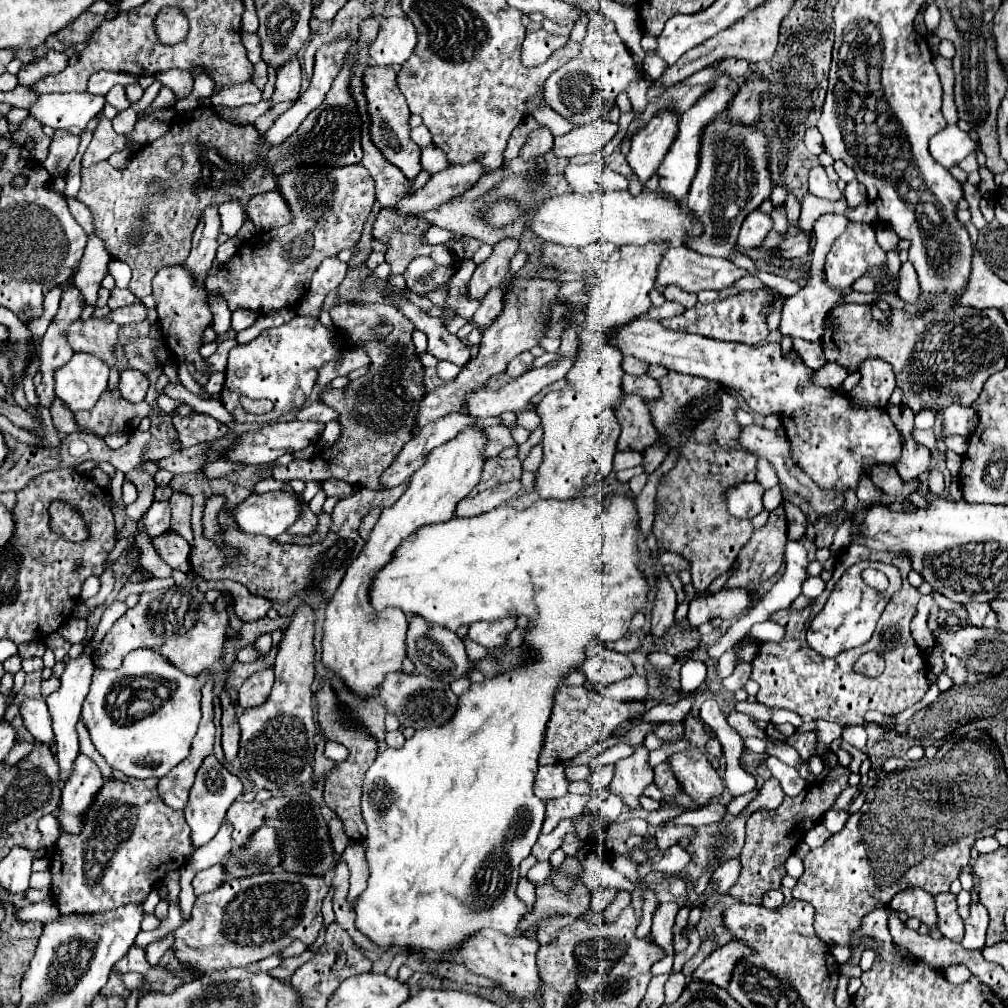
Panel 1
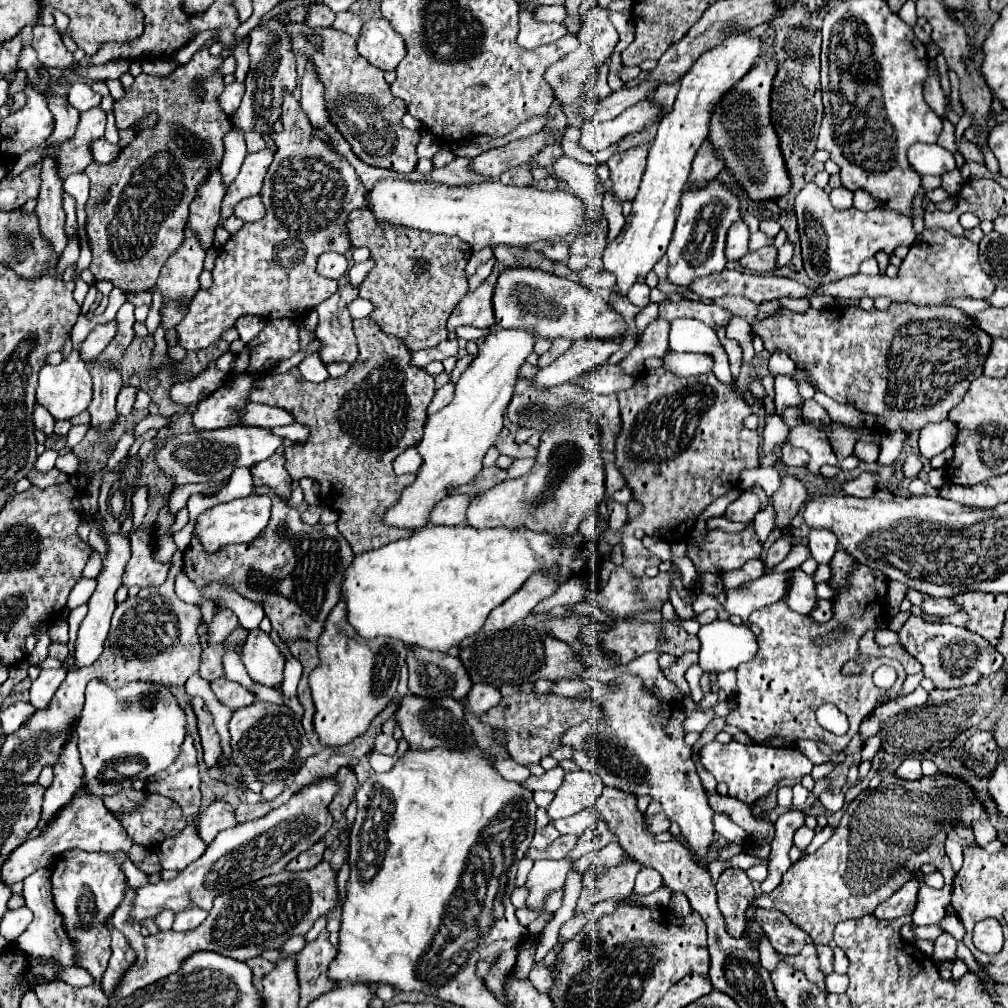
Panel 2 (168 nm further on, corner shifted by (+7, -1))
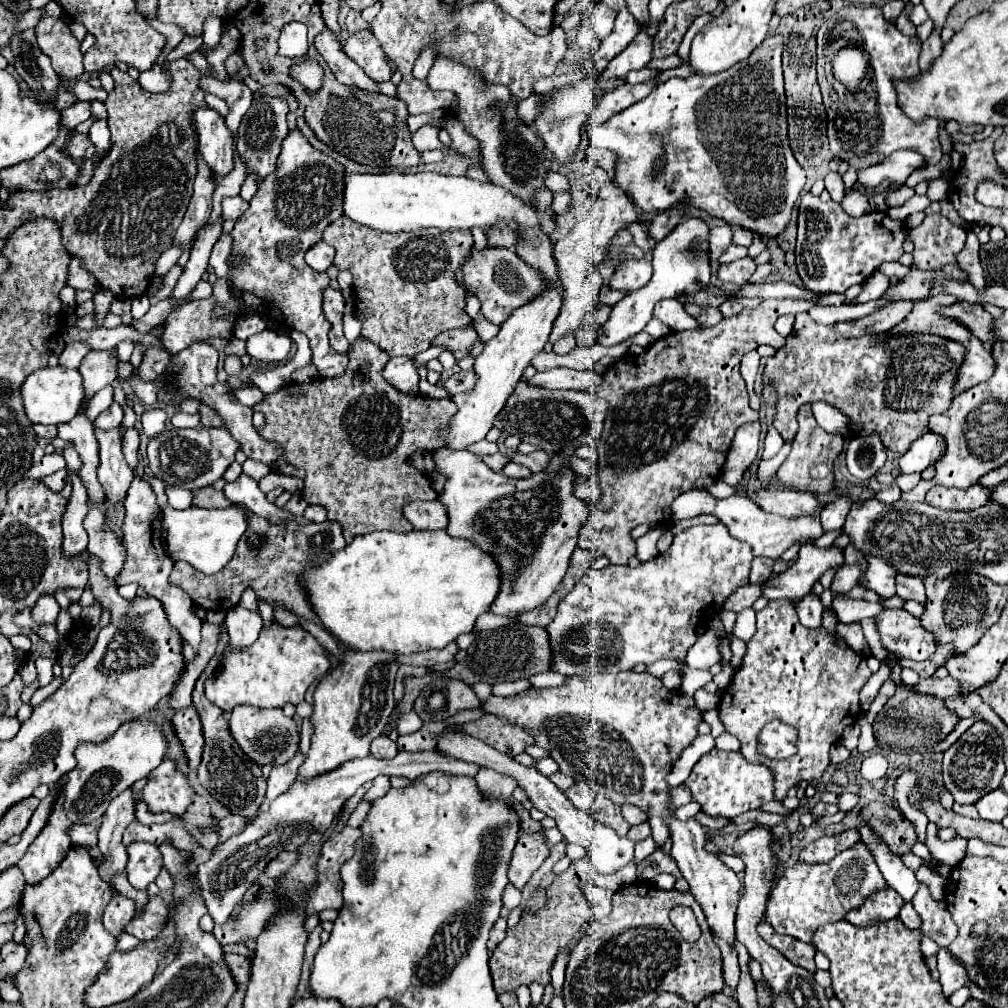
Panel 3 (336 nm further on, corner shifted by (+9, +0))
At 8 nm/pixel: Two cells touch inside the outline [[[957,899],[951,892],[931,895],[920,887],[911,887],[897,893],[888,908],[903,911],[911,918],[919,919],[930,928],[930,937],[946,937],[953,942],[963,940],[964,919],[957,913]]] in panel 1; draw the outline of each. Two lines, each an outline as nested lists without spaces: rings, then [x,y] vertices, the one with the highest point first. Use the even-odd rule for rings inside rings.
[[[911,887],[897,893],[889,902],[888,908],[896,912],[903,911],[909,917],[919,919],[921,924],[927,924],[930,928],[930,937],[942,937],[938,925],[936,925],[937,912],[934,896],[920,887]]]
[[[951,892],[938,893],[934,895],[938,929],[942,937],[953,942],[963,940],[965,928],[964,919],[957,913],[957,899]]]

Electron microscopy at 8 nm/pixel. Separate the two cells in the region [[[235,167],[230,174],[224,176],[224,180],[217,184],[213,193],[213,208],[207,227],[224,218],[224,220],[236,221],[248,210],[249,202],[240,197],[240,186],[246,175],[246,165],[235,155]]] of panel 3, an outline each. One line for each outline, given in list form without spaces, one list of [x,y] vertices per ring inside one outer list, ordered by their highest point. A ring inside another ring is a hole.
[[[238,154],[235,155],[235,167],[230,174],[224,176],[224,180],[217,184],[217,188],[213,193],[213,208],[211,211],[210,220],[207,223],[207,227],[221,219],[221,201],[223,197],[236,196],[240,194],[240,186],[246,175],[246,165],[240,161]]]
[[[240,195],[223,197],[221,201],[221,218],[236,221],[248,210],[249,202]]]

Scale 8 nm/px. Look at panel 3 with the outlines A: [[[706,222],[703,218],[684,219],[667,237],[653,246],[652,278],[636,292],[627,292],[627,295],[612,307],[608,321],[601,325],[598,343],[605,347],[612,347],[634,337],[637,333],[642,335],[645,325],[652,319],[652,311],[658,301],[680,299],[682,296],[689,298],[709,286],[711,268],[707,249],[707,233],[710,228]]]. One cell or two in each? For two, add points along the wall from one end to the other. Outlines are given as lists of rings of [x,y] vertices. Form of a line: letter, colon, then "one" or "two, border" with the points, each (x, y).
A: one

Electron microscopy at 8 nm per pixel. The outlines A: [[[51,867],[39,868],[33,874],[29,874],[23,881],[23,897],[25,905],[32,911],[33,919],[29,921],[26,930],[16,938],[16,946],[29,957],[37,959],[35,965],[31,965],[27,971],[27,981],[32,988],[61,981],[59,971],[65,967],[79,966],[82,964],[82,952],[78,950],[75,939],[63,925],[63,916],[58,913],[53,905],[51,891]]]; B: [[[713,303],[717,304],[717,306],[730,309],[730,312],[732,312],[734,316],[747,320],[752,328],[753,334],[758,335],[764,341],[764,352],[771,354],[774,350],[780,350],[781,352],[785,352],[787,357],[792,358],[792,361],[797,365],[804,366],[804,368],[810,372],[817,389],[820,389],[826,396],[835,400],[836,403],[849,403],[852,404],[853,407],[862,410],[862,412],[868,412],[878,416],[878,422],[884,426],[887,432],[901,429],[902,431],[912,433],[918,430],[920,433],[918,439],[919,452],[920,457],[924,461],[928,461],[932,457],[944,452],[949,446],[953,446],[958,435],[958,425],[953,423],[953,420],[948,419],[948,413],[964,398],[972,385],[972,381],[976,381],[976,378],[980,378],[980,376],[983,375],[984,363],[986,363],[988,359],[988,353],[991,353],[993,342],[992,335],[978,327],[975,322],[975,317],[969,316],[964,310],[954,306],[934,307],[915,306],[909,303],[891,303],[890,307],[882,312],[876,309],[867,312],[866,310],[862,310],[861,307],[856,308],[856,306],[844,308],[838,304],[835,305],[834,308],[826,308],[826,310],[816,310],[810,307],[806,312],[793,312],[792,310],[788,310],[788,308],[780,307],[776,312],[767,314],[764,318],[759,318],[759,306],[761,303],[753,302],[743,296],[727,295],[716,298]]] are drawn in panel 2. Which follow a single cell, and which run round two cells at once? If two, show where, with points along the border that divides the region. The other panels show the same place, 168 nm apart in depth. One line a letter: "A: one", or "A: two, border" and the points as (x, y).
A: one
B: two, border (947, 419), (933, 421), (918, 430)

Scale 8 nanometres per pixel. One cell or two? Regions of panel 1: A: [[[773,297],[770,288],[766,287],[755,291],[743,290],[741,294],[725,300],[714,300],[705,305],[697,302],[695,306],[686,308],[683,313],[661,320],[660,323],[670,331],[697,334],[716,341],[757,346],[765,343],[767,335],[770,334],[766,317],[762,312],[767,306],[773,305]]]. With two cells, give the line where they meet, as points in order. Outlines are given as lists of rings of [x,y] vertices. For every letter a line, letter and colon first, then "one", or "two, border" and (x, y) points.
A: one

